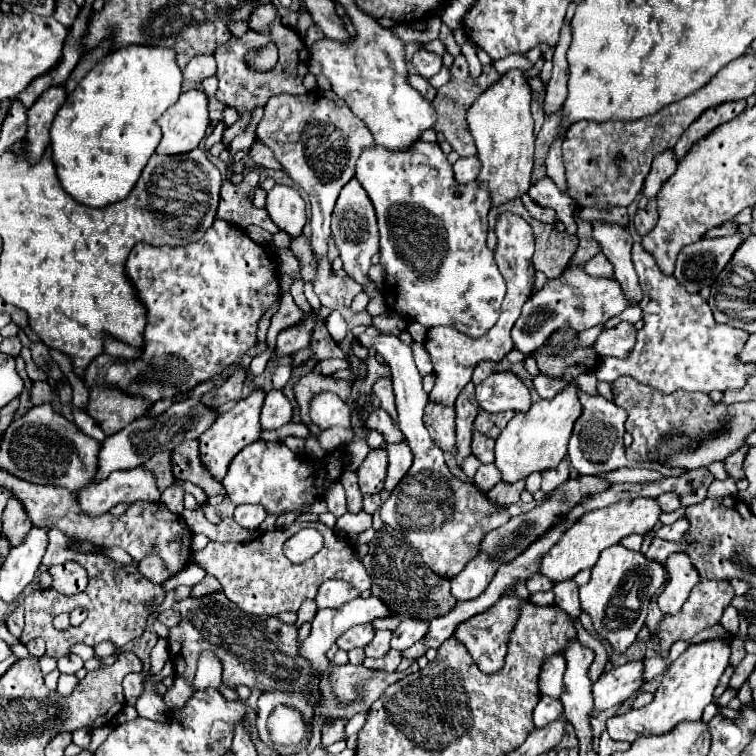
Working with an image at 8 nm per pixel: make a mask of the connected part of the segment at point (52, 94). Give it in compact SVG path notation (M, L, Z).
M57 85L57 87L51 87L47 89L27 111L29 119L27 119L27 125L29 125L29 131L27 131L27 141L29 141L29 159L31 163L41 159L45 147L49 145L49 129L51 129L51 123L59 111L59 107L65 103L65 97L67 97L67 91L63 85Z

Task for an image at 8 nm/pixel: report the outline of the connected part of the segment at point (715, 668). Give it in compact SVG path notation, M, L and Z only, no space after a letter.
M725 633L723 637L701 641L689 645L667 669L659 689L655 691L655 699L643 709L631 709L623 715L615 715L607 719L607 731L615 741L629 741L633 743L641 735L663 735L671 731L677 723L683 721L699 721L703 709L713 701L713 691L719 683L719 677L729 665L731 659L731 635Z

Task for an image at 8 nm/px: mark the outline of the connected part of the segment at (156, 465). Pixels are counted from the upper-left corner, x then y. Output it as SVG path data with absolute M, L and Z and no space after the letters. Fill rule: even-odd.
M157 453L143 463L143 467L155 475L159 491L165 491L173 483L173 473L169 469L169 455L171 453Z

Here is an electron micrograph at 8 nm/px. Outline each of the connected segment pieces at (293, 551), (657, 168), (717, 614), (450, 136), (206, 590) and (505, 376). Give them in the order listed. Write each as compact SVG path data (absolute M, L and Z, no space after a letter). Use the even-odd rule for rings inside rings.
M317 530L312 534L295 534L285 543L285 557L293 563L305 563L321 551L323 544L324 539Z
M665 149L661 151L655 159L653 159L653 165L651 165L651 171L645 179L645 197L655 197L657 191L661 189L661 183L667 181L673 171L677 167L677 157L675 157L675 151L673 149Z
M705 579L705 581L699 581L689 599L685 601L685 605L681 607L681 611L673 617L663 617L661 623L659 623L659 635L655 635L655 645L657 645L657 653L659 653L659 647L663 651L667 651L675 641L679 639L693 639L697 633L701 633L703 629L707 627L713 627L719 623L721 619L721 613L723 609L731 603L733 599L733 589L727 581L713 581L713 579Z
M459 53L455 57L453 65L449 67L449 73L451 73L449 83L445 83L443 87L439 87L435 99L431 101L431 105L433 105L435 113L437 113L437 121L435 121L433 129L437 133L443 133L445 135L445 141L453 147L453 151L457 151L461 157L469 157L469 155L475 155L477 149L475 149L473 137L471 137L469 127L467 127L467 121L465 121L465 111L475 101L475 97L479 97L481 91L485 91L489 85L493 85L499 79L499 73L493 69L493 65L483 65L483 73L477 79L473 79L469 75L469 65L467 65L467 59L465 59L463 53Z
M205 575L205 579L191 589L191 597L203 597L203 595L209 595L215 591L221 591L219 581L213 575Z
M501 371L491 377L487 377L483 383L475 389L479 407L485 411L497 413L497 411L525 411L531 405L531 397L527 387L519 381L517 375Z

